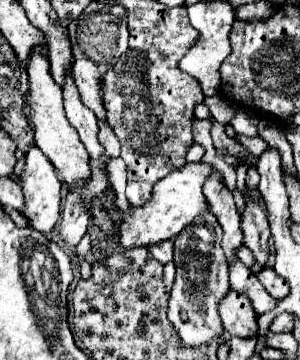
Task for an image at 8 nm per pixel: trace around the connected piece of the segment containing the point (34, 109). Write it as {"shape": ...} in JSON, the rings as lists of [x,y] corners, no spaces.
{"shape":[[[39,49],[33,53],[27,75],[29,75],[27,105],[29,105],[29,117],[31,117],[33,127],[35,127],[35,145],[47,155],[47,159],[59,171],[63,181],[69,185],[69,189],[73,189],[75,185],[83,187],[85,179],[89,177],[89,165],[87,165],[89,153],[85,151],[77,131],[65,119],[61,87],[57,87],[57,83],[53,83],[53,77],[49,73],[49,59],[43,57]]]}

